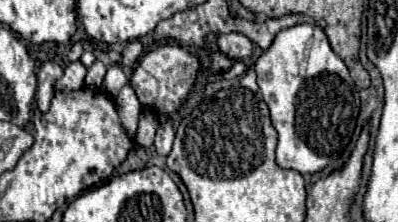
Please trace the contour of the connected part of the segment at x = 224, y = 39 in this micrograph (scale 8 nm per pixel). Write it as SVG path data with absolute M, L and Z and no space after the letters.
M227 33L227 35L217 35L215 37L217 49L225 53L229 59L245 59L253 51L253 43L241 35L241 33Z

